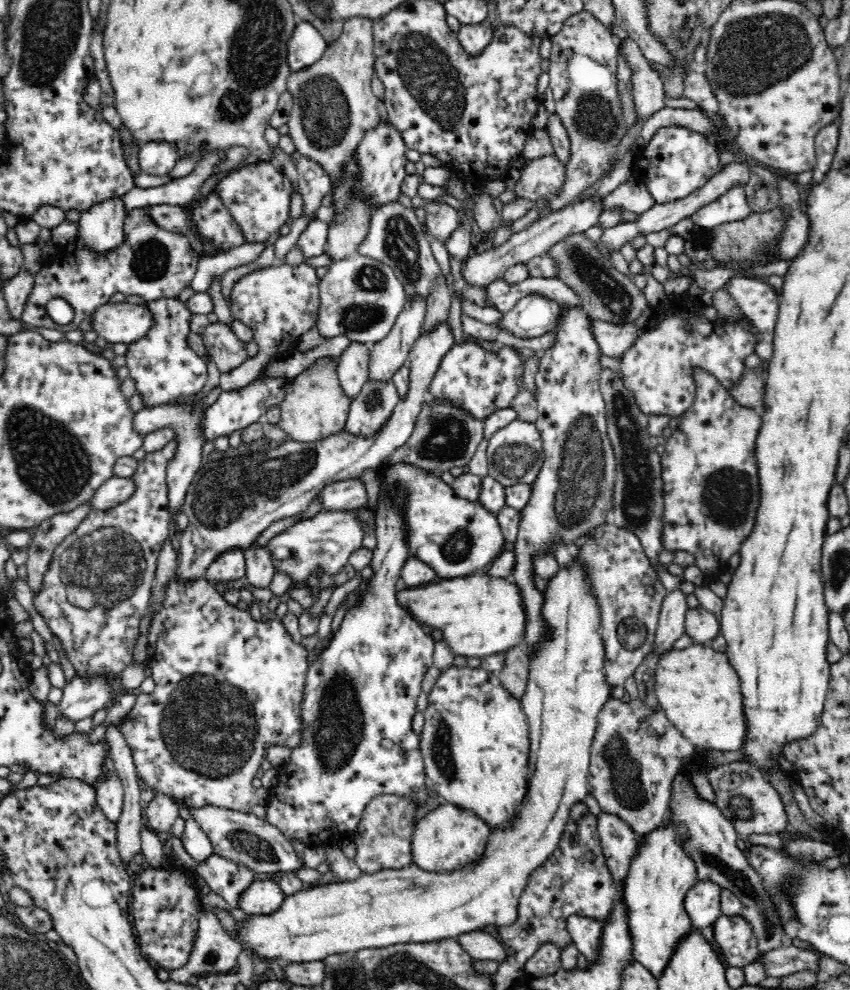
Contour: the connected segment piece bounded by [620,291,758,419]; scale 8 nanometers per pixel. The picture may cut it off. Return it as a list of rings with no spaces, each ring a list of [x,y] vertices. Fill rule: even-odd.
[[[689,291],[674,295],[671,300],[666,296],[654,310],[662,322],[656,329],[642,333],[621,356],[620,363],[624,386],[632,392],[644,415],[682,418],[695,400],[692,370],[696,366],[707,370],[725,388],[734,388],[744,372],[742,360],[754,352],[758,341],[755,331],[741,322],[704,322],[702,313],[706,307]]]

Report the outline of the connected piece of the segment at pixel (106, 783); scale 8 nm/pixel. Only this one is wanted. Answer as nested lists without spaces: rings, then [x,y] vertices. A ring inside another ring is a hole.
[[[105,772],[102,780],[94,786],[96,800],[104,811],[106,818],[117,822],[122,814],[124,790],[122,782],[116,772]]]

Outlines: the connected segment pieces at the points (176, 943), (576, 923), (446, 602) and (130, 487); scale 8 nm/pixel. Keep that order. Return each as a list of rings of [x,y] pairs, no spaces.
[[[175,865],[157,869],[145,867],[131,888],[131,918],[139,948],[168,971],[182,968],[188,962],[194,943],[192,938],[199,929],[198,916],[204,908],[191,874],[178,871]]]
[[[572,915],[568,918],[567,929],[588,967],[599,963],[601,961],[602,923],[588,917]]]
[[[486,572],[442,579],[424,587],[401,590],[397,593],[397,601],[428,633],[439,630],[440,641],[444,641],[455,656],[482,659],[504,653],[524,640],[526,613],[520,591],[510,579],[496,578]]]
[[[112,477],[102,483],[94,492],[93,498],[86,502],[91,511],[106,511],[125,502],[134,492],[134,483],[130,478]]]

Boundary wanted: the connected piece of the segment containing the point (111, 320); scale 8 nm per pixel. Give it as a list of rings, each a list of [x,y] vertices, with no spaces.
[[[107,303],[94,310],[89,321],[92,330],[106,342],[130,345],[146,336],[152,326],[152,314],[147,306]]]

